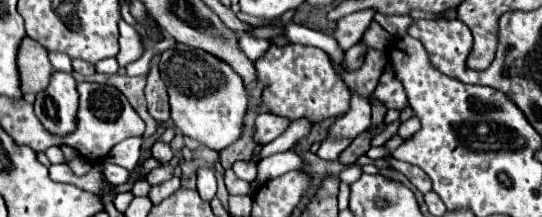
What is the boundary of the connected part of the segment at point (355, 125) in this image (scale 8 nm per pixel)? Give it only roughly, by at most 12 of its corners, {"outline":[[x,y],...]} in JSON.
{"outline":[[351,91],[349,111],[329,129],[355,139],[371,123],[369,101]]}

